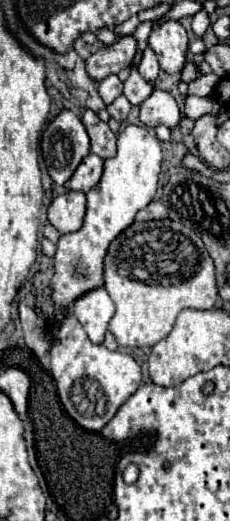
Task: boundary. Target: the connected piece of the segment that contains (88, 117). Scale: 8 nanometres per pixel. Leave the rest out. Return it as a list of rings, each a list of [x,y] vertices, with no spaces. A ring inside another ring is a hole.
[[[86,110],[82,114],[82,124],[86,126],[86,132],[90,136],[90,152],[98,154],[104,160],[114,156],[116,134],[110,130],[110,126],[106,122],[102,122],[98,118],[98,114],[92,110]]]

